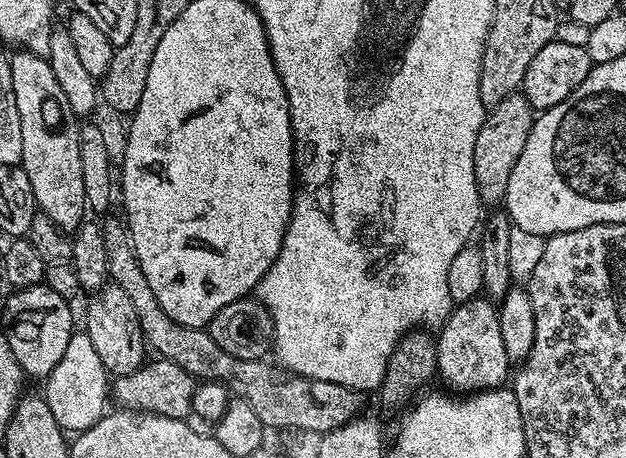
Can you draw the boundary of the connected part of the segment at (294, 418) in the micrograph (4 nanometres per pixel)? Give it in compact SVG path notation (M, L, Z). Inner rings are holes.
M108 217L102 223L103 236L105 238L105 252L109 255L109 278L114 285L129 295L129 301L133 304L133 312L137 312L141 332L143 333L144 343L156 350L159 358L168 358L173 364L185 368L196 380L203 382L217 382L220 386L226 388L235 398L243 398L255 409L257 416L261 416L264 427L275 430L312 430L316 436L328 434L330 430L341 428L345 424L357 417L360 413L359 398L360 391L352 388L350 385L341 382L322 382L320 378L303 378L300 374L293 374L290 370L284 370L278 365L272 364L267 360L237 360L237 356L229 356L225 348L217 348L206 329L193 326L182 326L169 316L165 316L165 308L157 304L157 296L153 296L153 288L149 288L149 280L145 280L145 272L141 272L139 261L135 255L135 249L131 243L131 237L122 221Z

